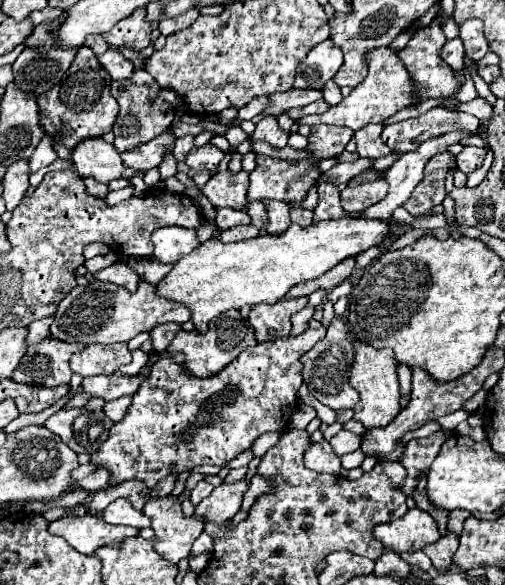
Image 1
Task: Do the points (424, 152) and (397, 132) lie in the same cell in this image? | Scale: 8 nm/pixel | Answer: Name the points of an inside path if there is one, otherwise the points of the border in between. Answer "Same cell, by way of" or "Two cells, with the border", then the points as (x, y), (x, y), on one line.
Two cells, with the border (403, 154), (415, 151), (428, 139), (433, 139), (452, 131), (464, 130), (471, 134)

